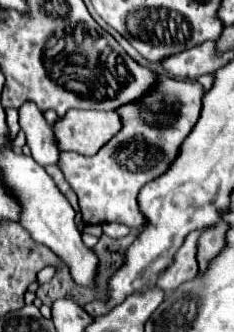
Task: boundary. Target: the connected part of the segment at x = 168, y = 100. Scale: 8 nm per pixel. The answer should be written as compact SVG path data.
M163 77L163 93L151 93L151 97L147 97L147 101L139 101L139 105L117 109L123 117L123 129L95 157L61 153L59 167L79 197L85 225L103 225L113 221L127 227L145 225L147 219L139 209L137 195L145 183L161 177L179 155L183 139L199 119L203 93L201 83L197 81Z

